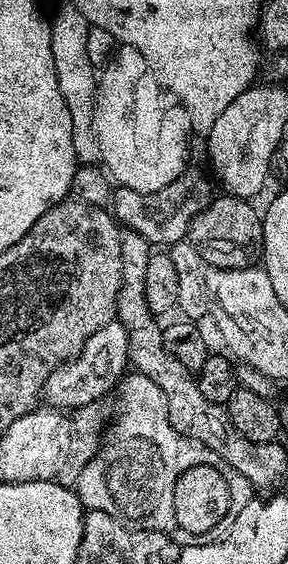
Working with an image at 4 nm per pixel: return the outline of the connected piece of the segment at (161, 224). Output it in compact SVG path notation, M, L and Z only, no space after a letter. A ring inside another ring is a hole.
M188 166L177 178L173 178L173 182L169 182L169 186L156 192L138 192L122 186L116 187L109 205L110 211L126 231L141 234L141 238L148 240L152 246L178 244L190 233L193 218L197 218L201 210L208 208L213 199L212 181L208 173L204 172Z

